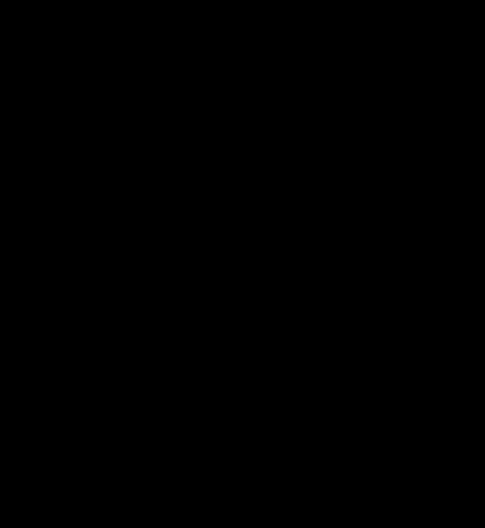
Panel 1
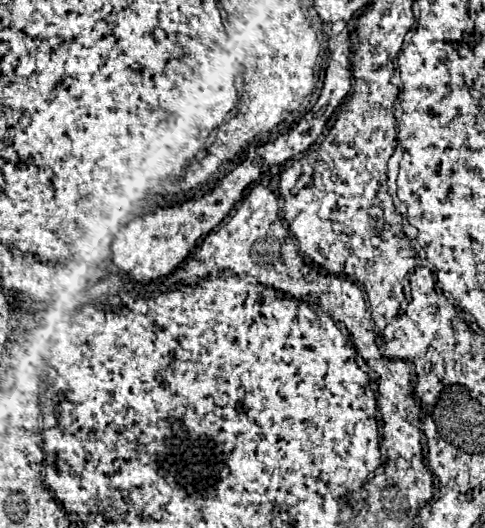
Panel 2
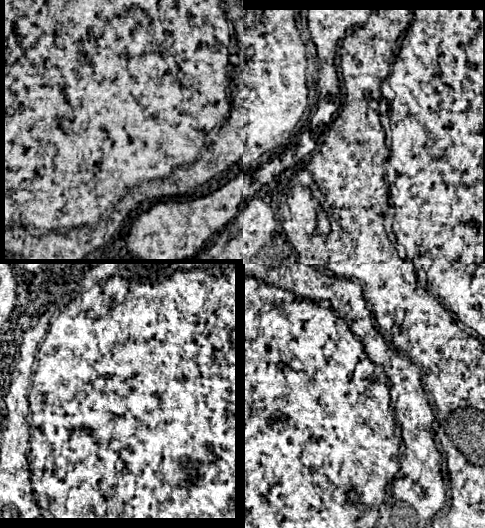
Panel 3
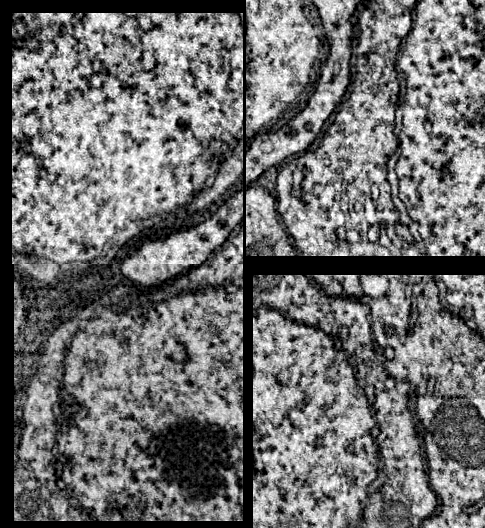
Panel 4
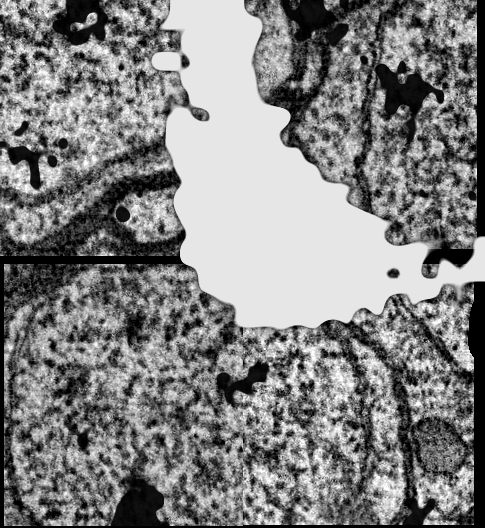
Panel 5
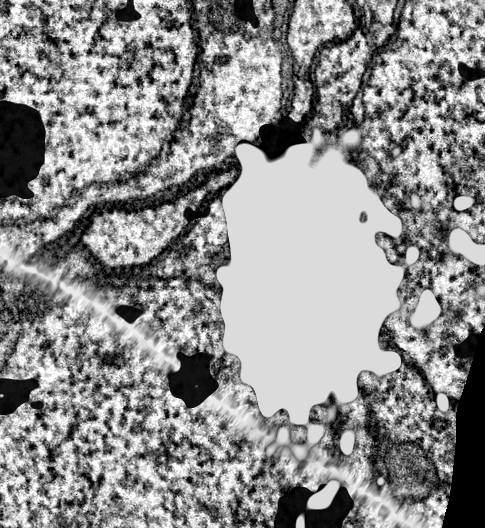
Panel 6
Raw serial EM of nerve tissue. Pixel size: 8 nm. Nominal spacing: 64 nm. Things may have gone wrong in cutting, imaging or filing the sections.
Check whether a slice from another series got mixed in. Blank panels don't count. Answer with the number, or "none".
none

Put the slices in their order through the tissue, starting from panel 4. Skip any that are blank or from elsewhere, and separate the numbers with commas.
4, 2, 3, 6, 5

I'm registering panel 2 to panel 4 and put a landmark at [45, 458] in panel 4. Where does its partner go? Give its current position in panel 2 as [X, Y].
[35, 456]

